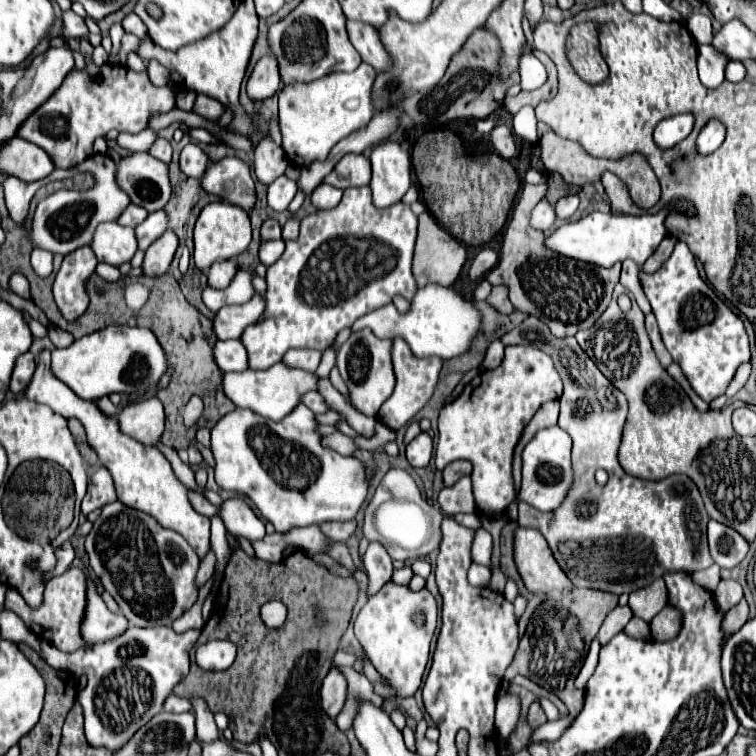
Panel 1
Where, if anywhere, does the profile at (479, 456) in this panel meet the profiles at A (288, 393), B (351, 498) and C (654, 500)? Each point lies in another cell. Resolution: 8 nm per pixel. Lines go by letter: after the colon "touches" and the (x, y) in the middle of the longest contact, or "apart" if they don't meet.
A: apart
B: apart
C: touches (550, 356)

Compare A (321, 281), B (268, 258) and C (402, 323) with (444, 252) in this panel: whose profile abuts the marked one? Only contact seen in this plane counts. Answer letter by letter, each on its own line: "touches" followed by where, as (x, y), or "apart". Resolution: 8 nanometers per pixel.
A: touches (413, 253)
B: apart
C: touches (436, 284)

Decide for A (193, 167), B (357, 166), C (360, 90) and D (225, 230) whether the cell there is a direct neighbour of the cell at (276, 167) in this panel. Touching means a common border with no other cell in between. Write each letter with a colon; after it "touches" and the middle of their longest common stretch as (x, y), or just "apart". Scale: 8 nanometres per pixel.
A: apart
B: apart
C: touches (284, 155)
D: apart

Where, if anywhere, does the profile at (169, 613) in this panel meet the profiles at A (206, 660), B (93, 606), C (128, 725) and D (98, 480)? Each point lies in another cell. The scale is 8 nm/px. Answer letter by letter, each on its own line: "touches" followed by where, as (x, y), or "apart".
A: apart
B: touches (125, 617)
C: touches (149, 627)
D: touches (108, 503)

